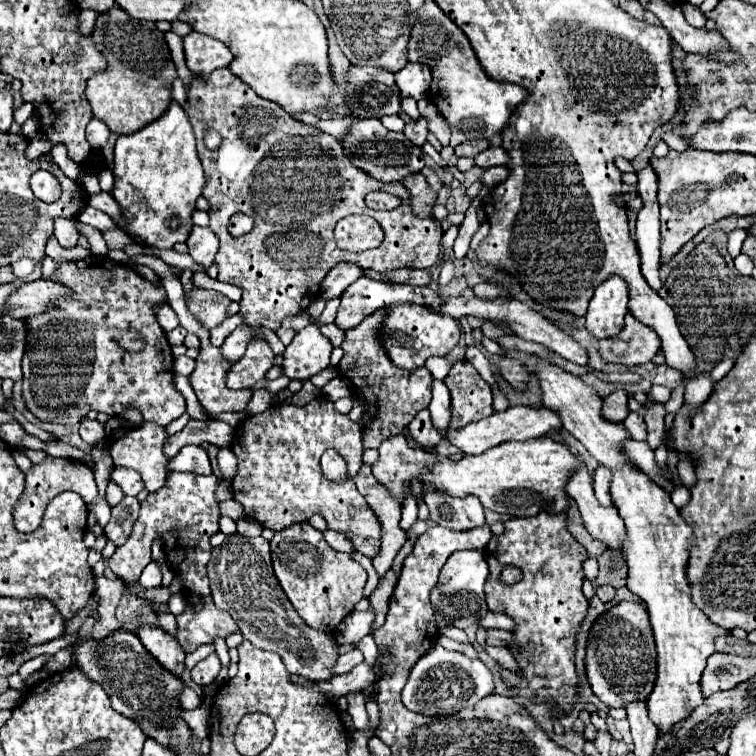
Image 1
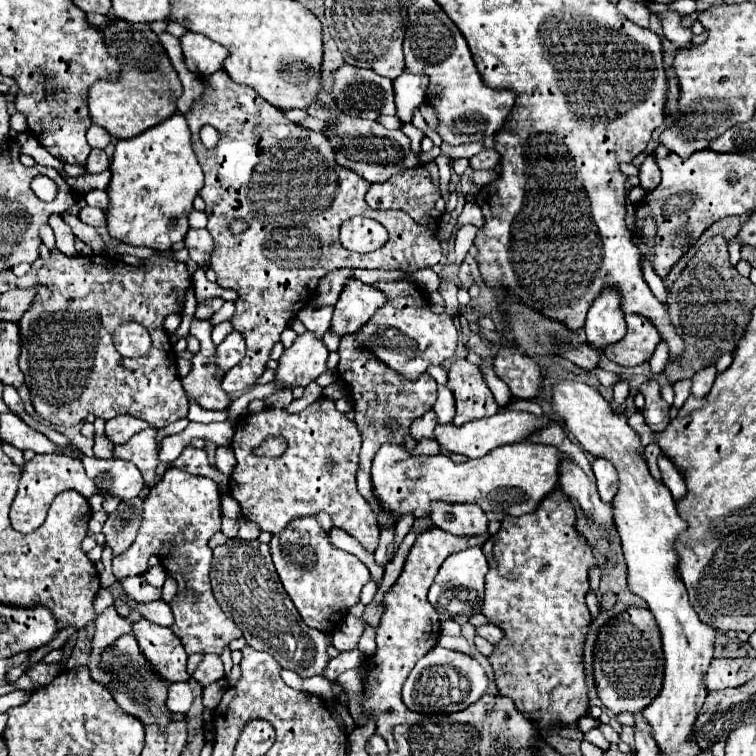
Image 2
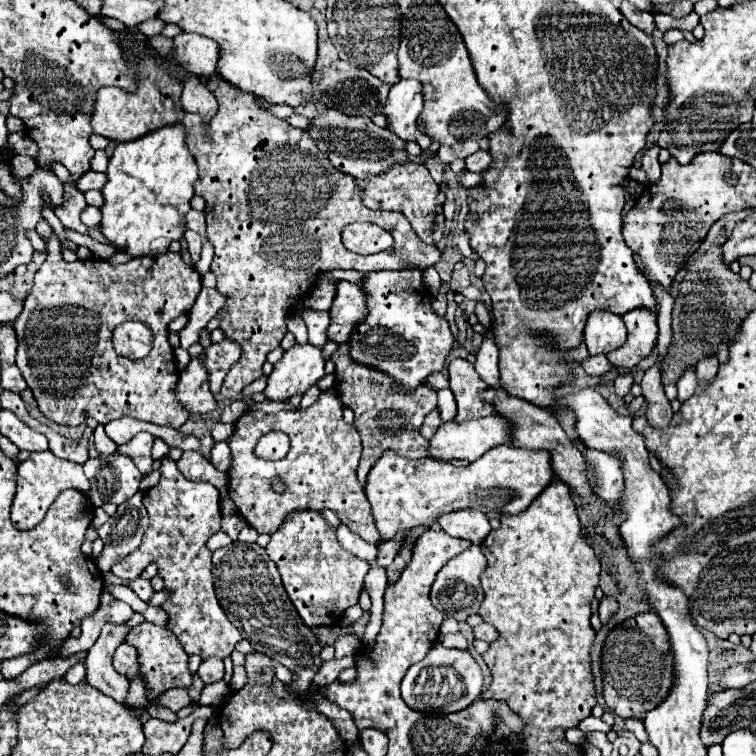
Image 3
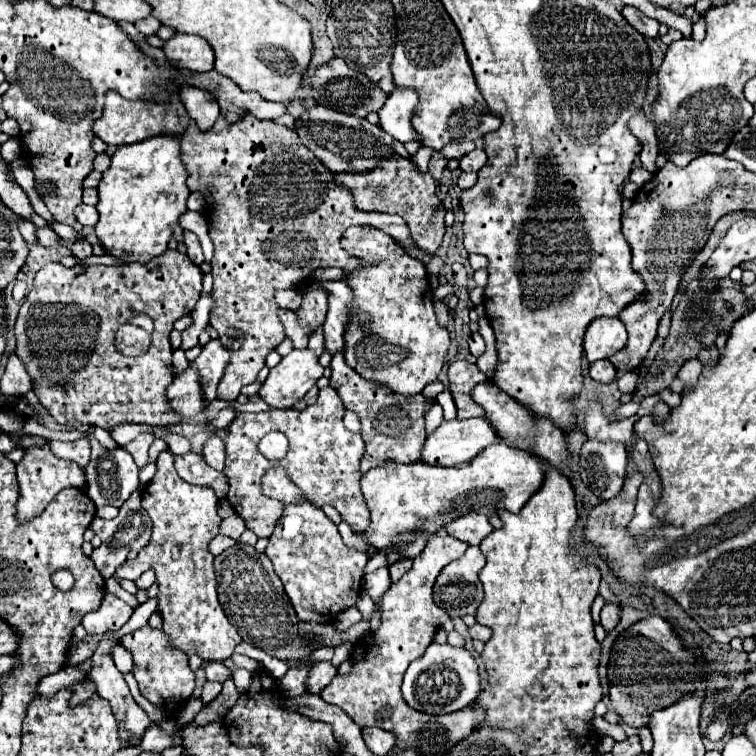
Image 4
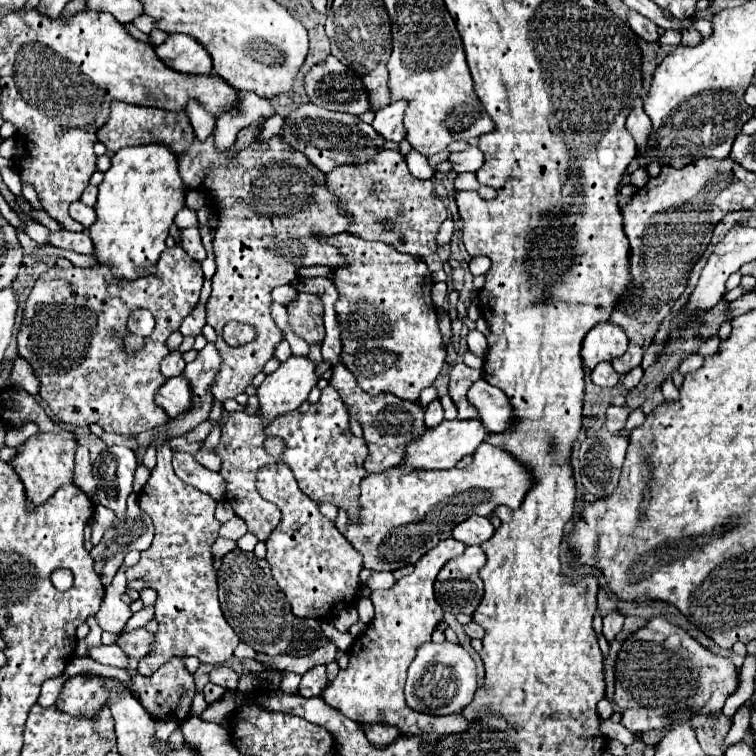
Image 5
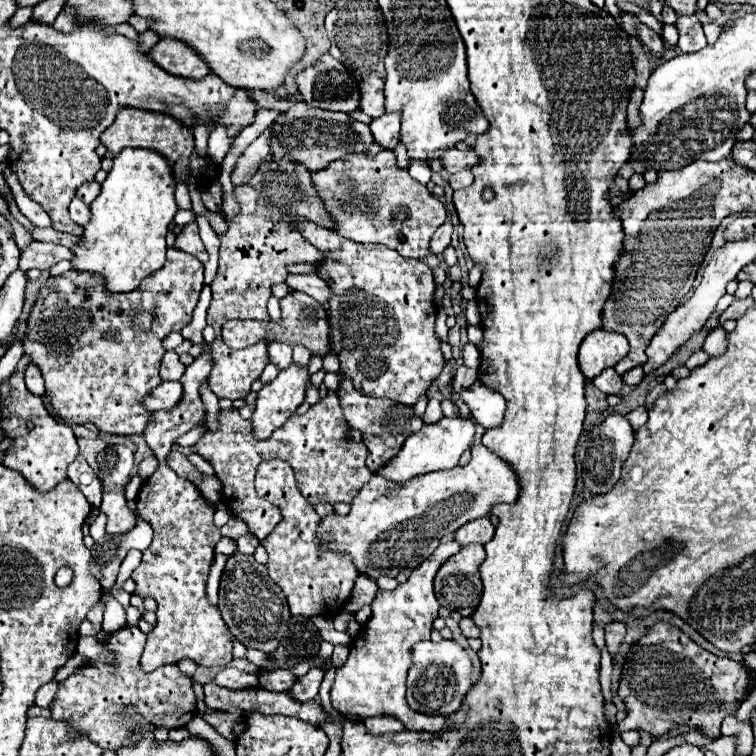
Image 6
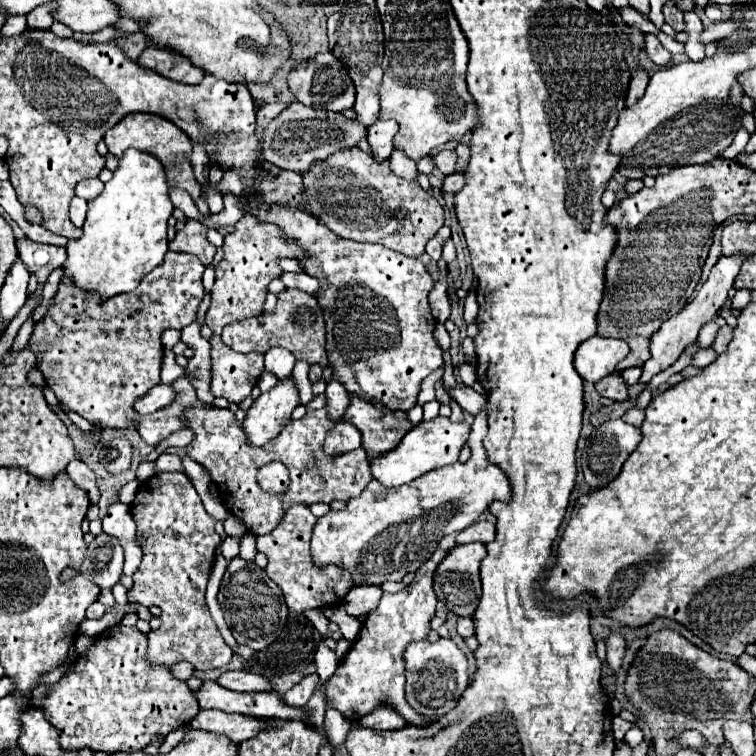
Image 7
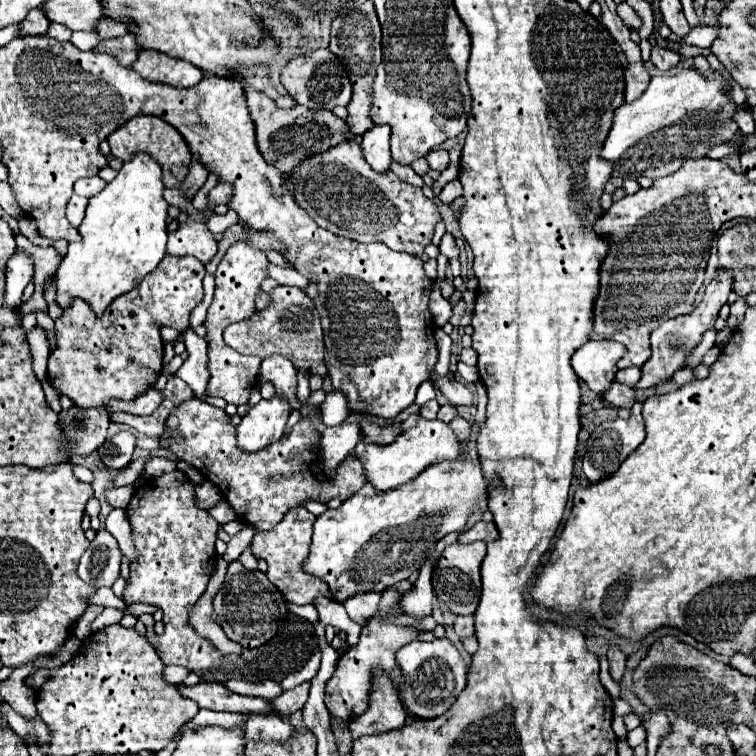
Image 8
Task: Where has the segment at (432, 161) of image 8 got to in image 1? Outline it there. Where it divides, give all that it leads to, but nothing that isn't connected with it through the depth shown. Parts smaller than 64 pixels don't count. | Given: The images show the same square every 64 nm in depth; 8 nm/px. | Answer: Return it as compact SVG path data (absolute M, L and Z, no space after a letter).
M488 148L482 154L474 158L474 164L480 168L490 168L490 166L500 166L508 162L508 152L504 148Z

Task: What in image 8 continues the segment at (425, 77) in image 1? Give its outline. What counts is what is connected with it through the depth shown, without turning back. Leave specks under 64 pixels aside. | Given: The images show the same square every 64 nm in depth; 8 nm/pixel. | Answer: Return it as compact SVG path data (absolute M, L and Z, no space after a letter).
M376 126L362 136L364 160L376 172L388 172L392 164L390 156L390 126Z

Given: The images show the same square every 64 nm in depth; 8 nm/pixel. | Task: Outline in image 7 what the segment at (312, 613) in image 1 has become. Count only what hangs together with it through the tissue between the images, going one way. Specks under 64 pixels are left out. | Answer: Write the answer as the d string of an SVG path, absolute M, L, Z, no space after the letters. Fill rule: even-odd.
M278 462L268 464L268 466L260 468L258 482L260 482L260 486L264 490L286 490L286 486L288 486L288 470ZM294 504L290 510L286 510L282 522L266 536L256 536L256 550L266 554L268 566L266 574L272 582L276 582L286 598L286 604L292 612L304 612L310 608L328 608L334 604L340 604L344 596L350 590L350 574L338 566L326 566L318 568L312 566L310 556L310 538L312 528L316 524L316 516L310 512L304 504Z

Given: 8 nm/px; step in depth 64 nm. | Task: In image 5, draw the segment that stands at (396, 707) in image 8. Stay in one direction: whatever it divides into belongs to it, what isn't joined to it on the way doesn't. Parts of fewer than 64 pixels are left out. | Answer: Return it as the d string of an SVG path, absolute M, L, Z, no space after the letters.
M364 724L362 726L368 740L374 744L374 746L386 746L390 742L394 742L400 732L396 730L396 726L382 726L382 724Z

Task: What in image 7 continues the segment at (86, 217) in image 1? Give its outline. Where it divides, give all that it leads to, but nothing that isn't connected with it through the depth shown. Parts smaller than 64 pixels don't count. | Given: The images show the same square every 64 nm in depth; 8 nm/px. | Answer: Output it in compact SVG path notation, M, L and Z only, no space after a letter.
M78 196L72 198L72 204L70 204L70 220L78 228L84 224L84 220L86 220L86 200L84 198L78 198Z

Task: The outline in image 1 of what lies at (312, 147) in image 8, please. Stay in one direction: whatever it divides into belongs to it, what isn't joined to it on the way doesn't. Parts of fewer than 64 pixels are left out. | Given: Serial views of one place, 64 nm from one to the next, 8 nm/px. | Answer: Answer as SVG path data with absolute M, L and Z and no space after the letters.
M368 118L354 122L346 136L340 140L344 146L344 152L352 158L354 166L364 170L368 176L380 180L380 182L396 182L408 174L420 172L424 168L424 154L418 146L414 146L402 132L392 132L382 126L380 120Z

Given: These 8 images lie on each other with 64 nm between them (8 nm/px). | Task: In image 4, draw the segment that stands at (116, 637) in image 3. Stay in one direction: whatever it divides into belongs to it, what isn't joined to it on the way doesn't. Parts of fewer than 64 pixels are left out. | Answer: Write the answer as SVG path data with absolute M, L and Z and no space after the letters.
M108 634L102 636L102 642L92 656L94 668L92 672L88 672L88 680L96 684L98 694L110 702L112 710L116 710L116 718L120 718L120 738L128 738L128 734L136 734L138 738L142 738L152 720L134 702L128 684L112 664L110 650L116 644L118 642L112 640Z

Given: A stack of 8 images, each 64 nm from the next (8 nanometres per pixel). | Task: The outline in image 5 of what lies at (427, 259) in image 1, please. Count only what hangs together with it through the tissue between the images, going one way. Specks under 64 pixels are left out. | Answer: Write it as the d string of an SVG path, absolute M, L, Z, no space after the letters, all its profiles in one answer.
M210 136L206 142L194 140L192 146L186 150L186 154L180 160L180 176L182 182L188 184L192 190L198 190L206 198L214 202L214 210L218 214L218 228L214 238L214 254L218 270L212 278L212 294L208 300L208 324L216 330L216 334L222 332L224 324L230 320L248 322L256 328L258 336L248 346L226 346L222 338L216 340L216 350L222 358L220 370L216 374L216 384L212 384L212 396L220 402L228 398L236 398L242 394L252 378L264 370L264 364L272 358L274 346L284 338L282 330L274 324L270 316L270 304L272 304L272 288L278 284L290 284L298 276L300 266L332 266L338 268L344 258L334 248L328 246L322 236L334 236L340 232L346 232L350 226L350 218L340 212L340 204L336 202L336 196L324 186L324 174L316 170L308 158L286 144L282 144L280 136L270 138L266 144L254 142L250 148L242 150L236 158L230 156L230 152L218 152L214 150L214 136Z

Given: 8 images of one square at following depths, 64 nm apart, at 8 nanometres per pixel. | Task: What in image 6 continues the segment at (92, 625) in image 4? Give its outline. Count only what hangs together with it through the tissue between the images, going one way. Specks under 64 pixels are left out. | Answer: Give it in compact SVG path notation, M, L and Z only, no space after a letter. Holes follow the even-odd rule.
M130 550L130 552L126 554L126 558L124 558L124 562L122 562L122 568L120 568L120 574L118 574L118 580L116 580L116 584L114 584L116 590L122 588L124 580L128 580L128 578L132 576L132 572L138 568L140 560L142 560L142 552L140 552L140 550ZM114 594L110 596L110 600L104 604L104 620L102 620L102 630L112 634L116 630L120 630L122 626L126 626L126 612L124 606L118 604L118 600L114 598Z

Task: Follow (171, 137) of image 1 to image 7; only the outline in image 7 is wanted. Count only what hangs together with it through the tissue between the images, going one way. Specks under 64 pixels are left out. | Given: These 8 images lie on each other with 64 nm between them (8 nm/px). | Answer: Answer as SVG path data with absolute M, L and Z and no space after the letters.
M134 148L126 150L102 194L88 202L82 238L70 240L66 246L68 258L62 264L62 278L80 290L96 292L102 300L132 292L148 272L160 266L168 252L166 222L172 210L174 206L168 198L168 182L160 160Z

